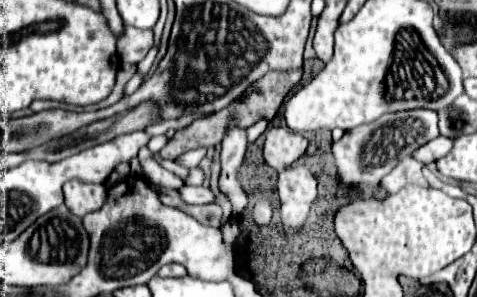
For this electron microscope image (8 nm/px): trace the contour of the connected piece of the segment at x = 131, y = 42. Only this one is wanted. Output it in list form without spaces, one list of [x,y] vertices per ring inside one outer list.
[[[126,26],[122,36],[118,38],[118,56],[122,62],[138,64],[148,50],[152,48],[152,30],[138,30],[132,26]]]

